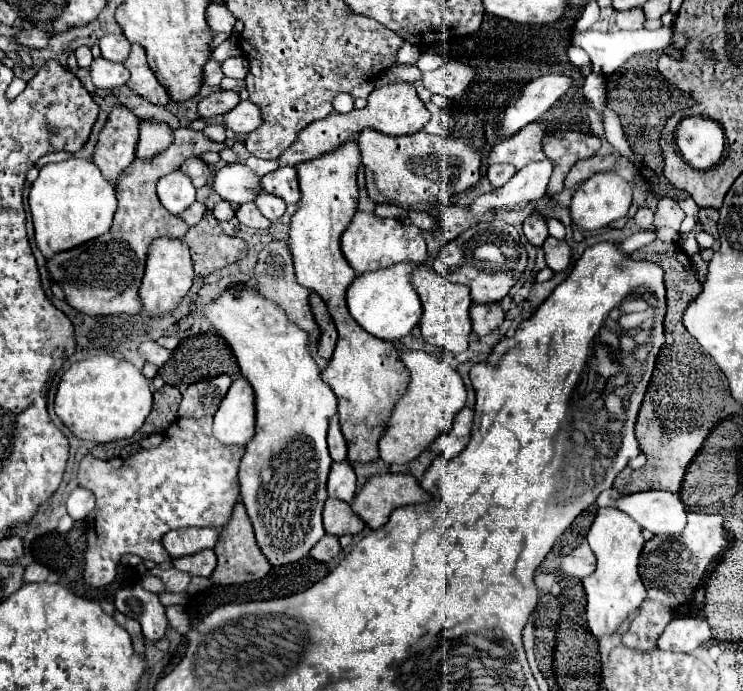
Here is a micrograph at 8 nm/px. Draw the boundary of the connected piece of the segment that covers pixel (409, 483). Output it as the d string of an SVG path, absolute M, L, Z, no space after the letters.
M376 474L366 480L356 494L352 508L372 528L378 530L398 506L430 502L430 494L422 490L418 480L410 474Z

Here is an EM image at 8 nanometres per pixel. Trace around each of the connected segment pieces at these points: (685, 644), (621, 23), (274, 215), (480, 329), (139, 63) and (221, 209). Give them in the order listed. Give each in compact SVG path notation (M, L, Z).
M674 618L658 638L658 648L672 652L690 652L712 638L710 626L700 618Z
M630 8L630 10L618 12L618 16L616 16L616 24L622 30L638 30L638 28L644 28L644 22L646 22L646 16L644 16L644 10L642 8Z
M262 192L262 194L256 198L256 206L258 206L258 210L260 210L270 222L276 222L276 220L284 214L284 210L286 210L286 202L284 202L282 198L278 198L278 196L274 196L274 194L266 194L266 192Z
M498 302L492 304L472 304L472 332L478 336L486 336L496 330L504 322L504 312Z
M132 44L130 56L124 60L124 66L130 70L130 80L126 82L126 86L134 94L150 100L156 106L166 106L170 102L168 92L162 90L160 82L156 80L154 72L150 70L150 66L146 62L146 52L142 50L142 46Z
M218 202L216 206L214 206L214 216L216 216L216 220L232 220L234 218L234 210L232 210L232 206L228 204L228 202Z

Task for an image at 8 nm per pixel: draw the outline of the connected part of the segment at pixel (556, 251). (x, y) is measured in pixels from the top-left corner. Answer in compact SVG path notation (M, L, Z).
M548 236L546 242L542 244L542 248L546 252L546 264L554 272L562 272L570 264L570 246L564 240L556 240L556 238Z

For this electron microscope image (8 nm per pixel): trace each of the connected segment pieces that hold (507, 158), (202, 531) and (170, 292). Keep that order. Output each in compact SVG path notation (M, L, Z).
M532 122L532 124L524 126L518 134L502 140L490 152L488 164L506 162L506 164L512 164L514 168L522 168L530 162L538 162L538 160L546 158L542 154L542 146L540 146L542 136L544 136L544 130L542 130L540 122Z
M178 528L170 530L164 536L164 548L170 552L172 558L178 556L190 556L206 548L214 548L218 542L218 530L216 528Z
M156 238L156 242L150 244L148 258L146 258L146 270L140 286L140 300L144 310L150 316L168 314L176 310L180 300L186 296L186 290L190 290L194 278L192 260L188 246L180 238Z

